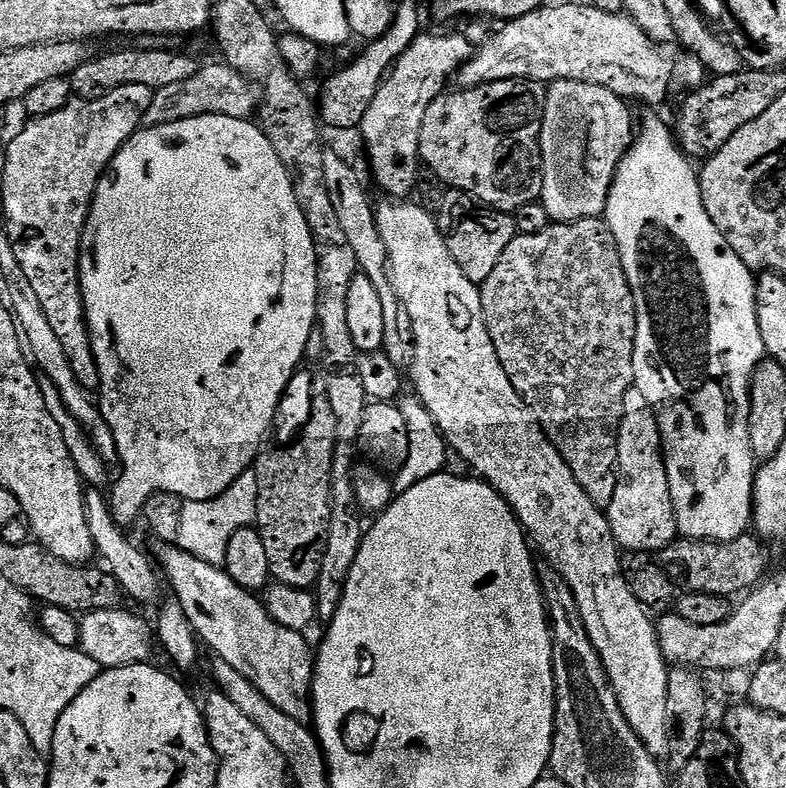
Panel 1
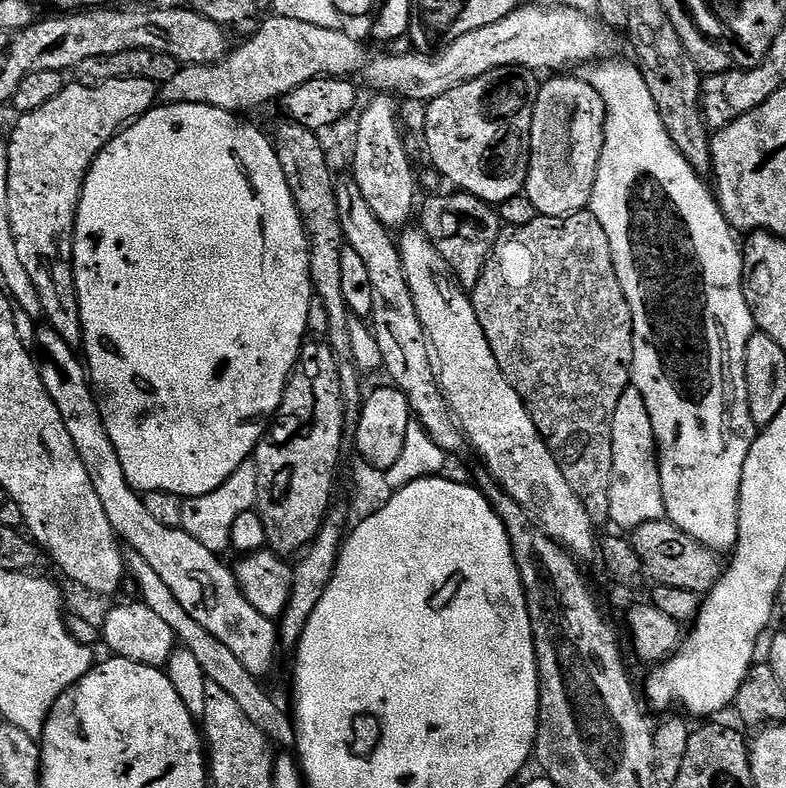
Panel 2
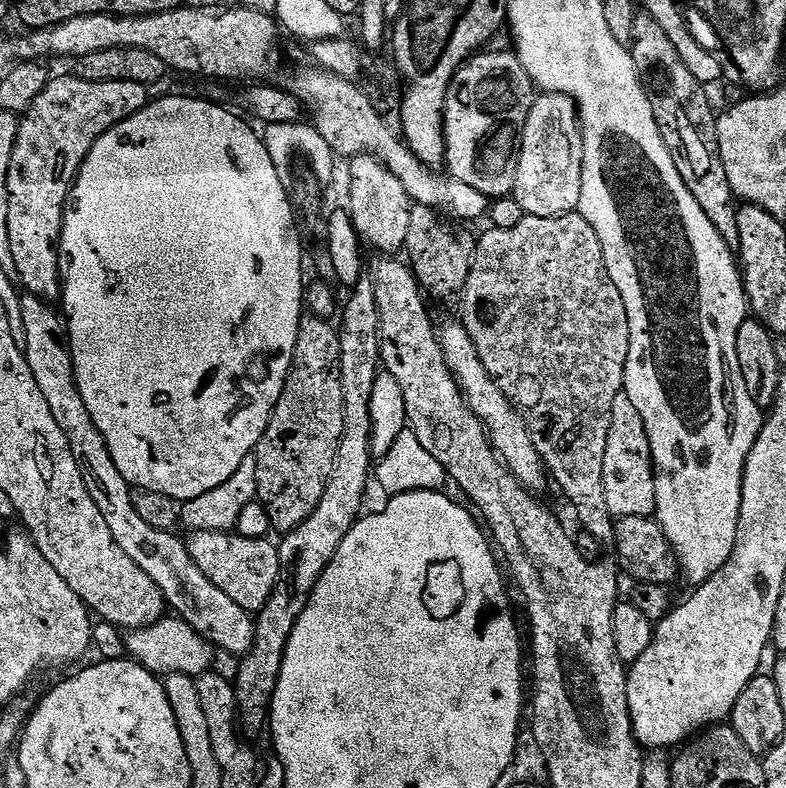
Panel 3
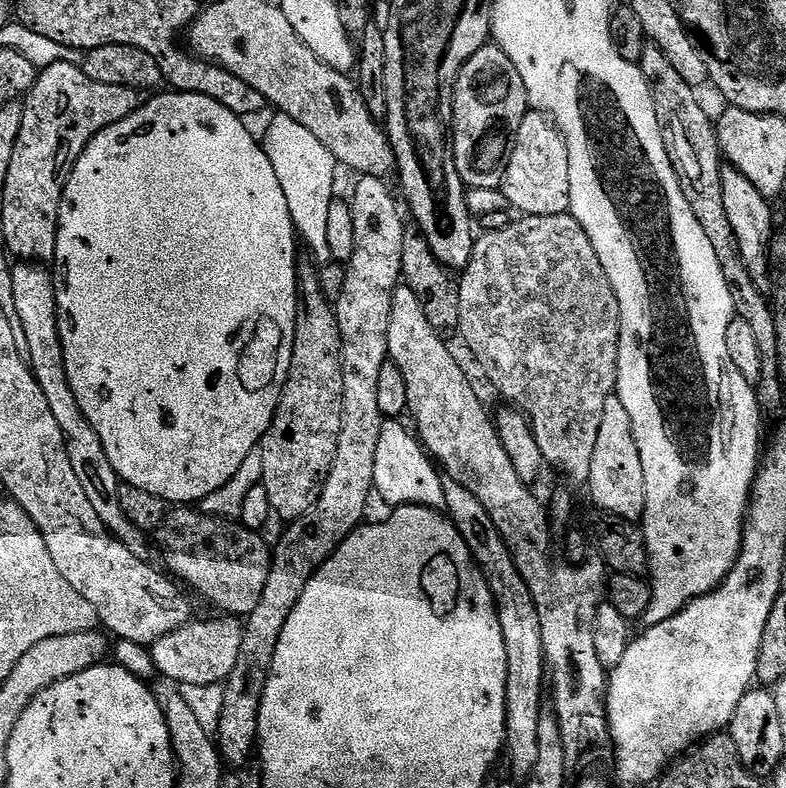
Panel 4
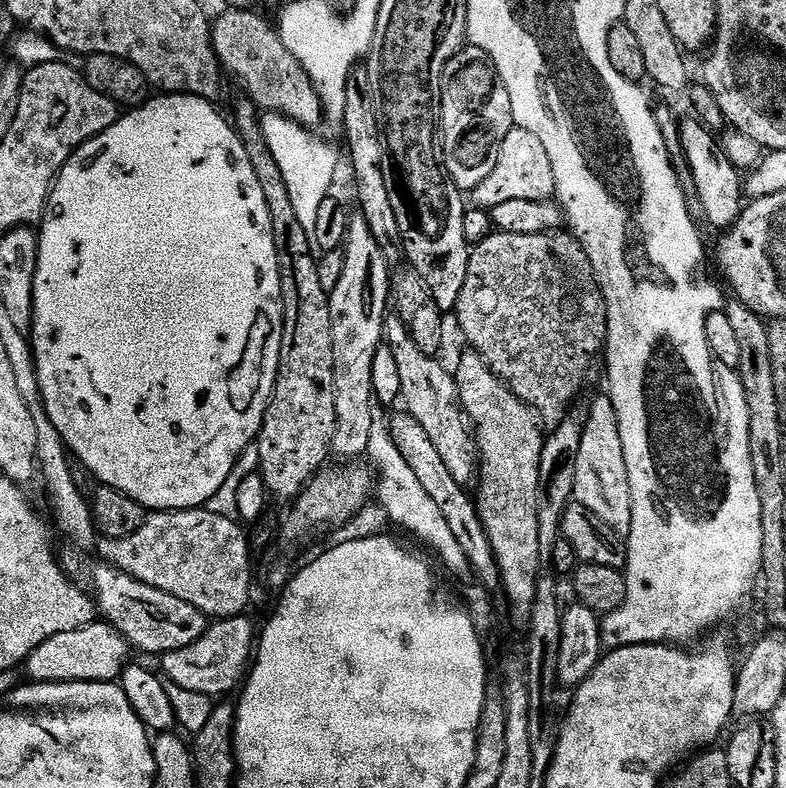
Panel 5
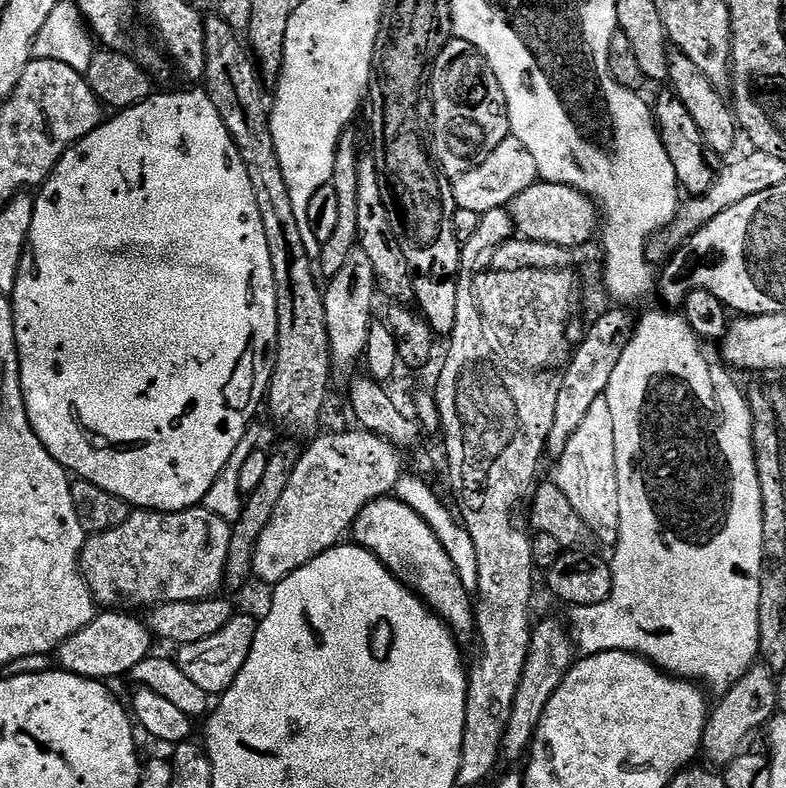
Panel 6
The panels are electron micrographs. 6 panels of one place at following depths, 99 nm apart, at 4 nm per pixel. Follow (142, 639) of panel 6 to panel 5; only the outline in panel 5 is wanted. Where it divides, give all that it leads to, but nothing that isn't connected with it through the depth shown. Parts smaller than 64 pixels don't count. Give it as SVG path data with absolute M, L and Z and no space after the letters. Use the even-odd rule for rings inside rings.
M93 622L78 630L66 630L46 638L42 646L28 656L27 679L32 682L70 682L71 680L93 680L107 684L119 681L130 663L128 639L107 622Z

